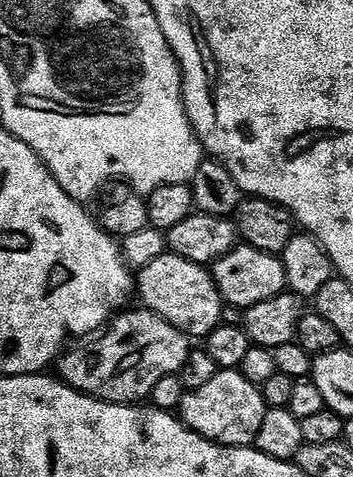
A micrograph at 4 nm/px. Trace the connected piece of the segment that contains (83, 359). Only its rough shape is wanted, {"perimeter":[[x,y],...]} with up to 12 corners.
{"perimeter":[[152,310],[119,312],[57,376],[113,405],[181,374],[191,338]]}

